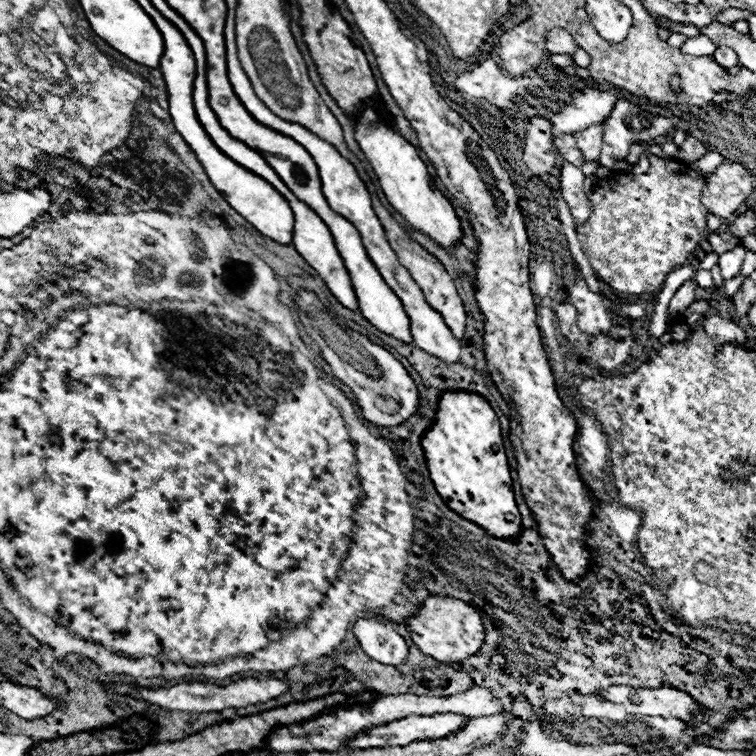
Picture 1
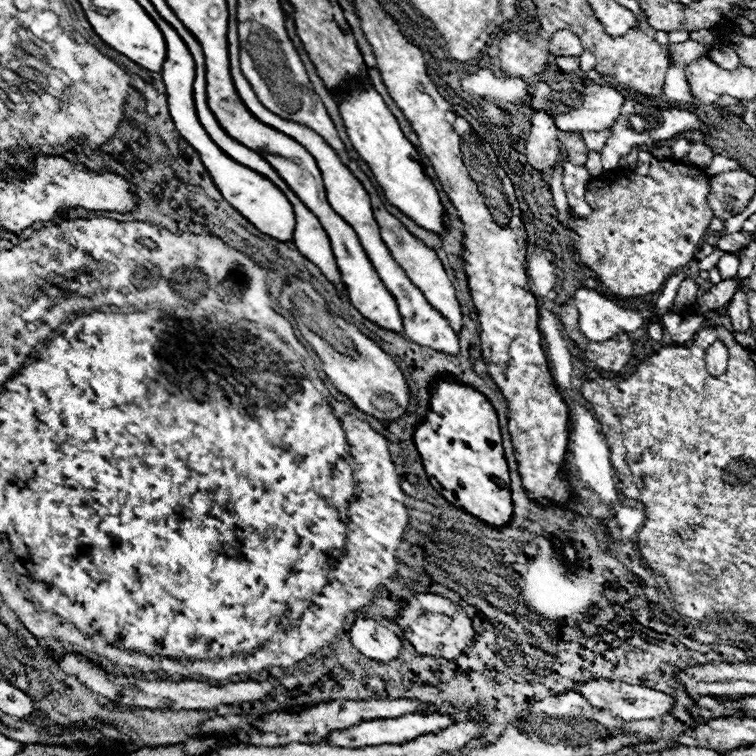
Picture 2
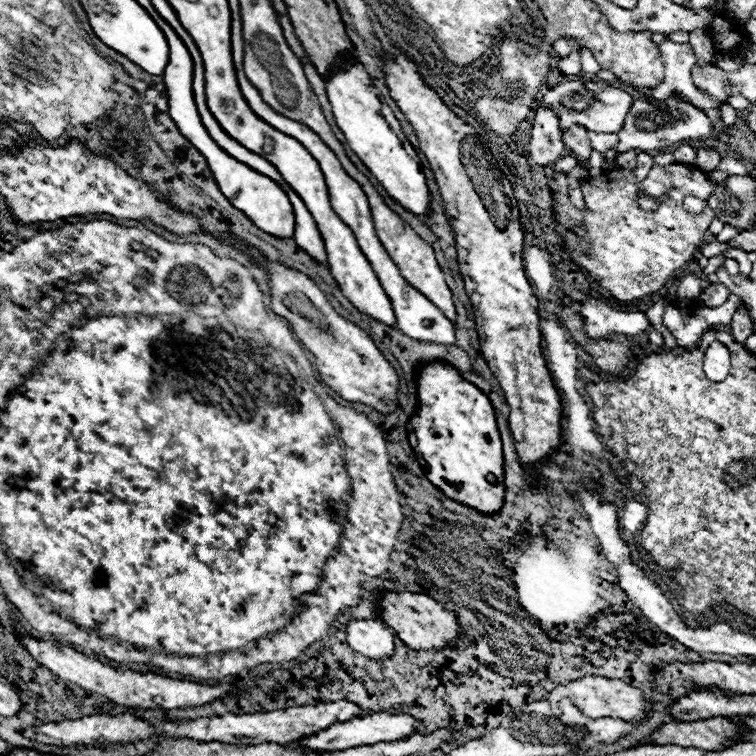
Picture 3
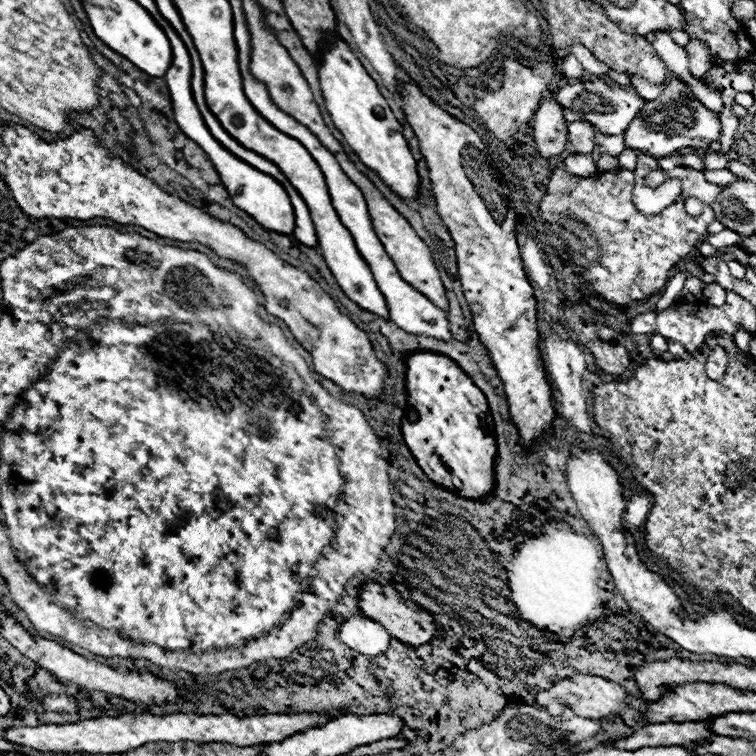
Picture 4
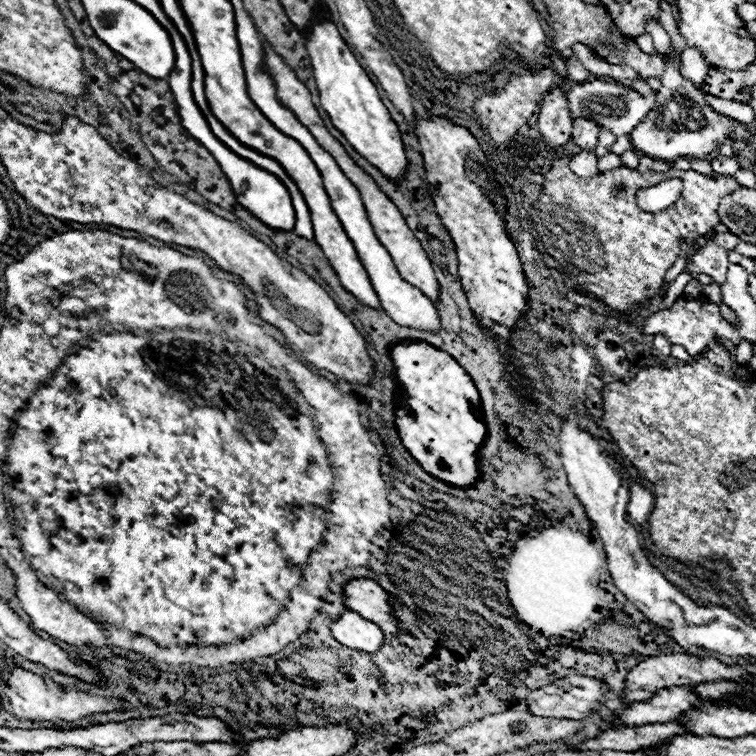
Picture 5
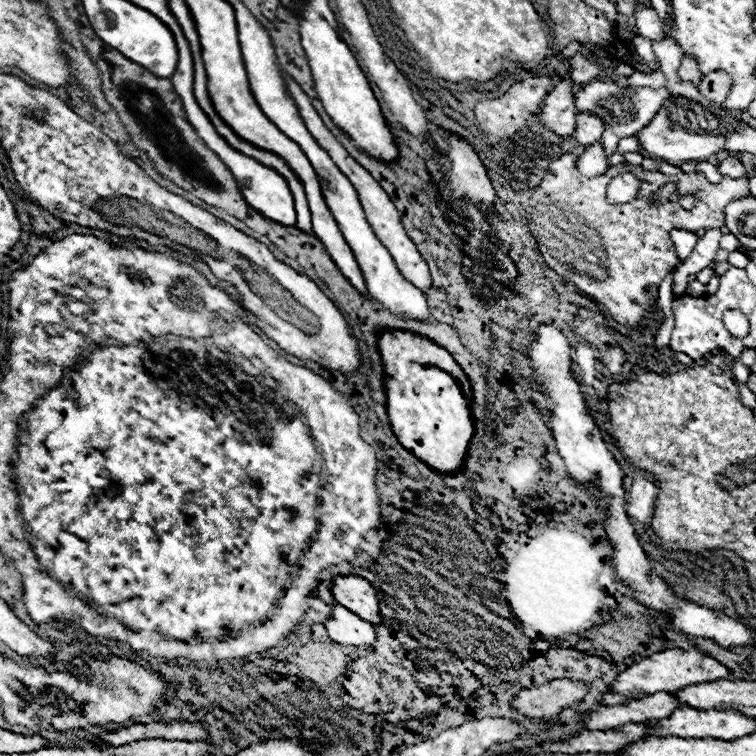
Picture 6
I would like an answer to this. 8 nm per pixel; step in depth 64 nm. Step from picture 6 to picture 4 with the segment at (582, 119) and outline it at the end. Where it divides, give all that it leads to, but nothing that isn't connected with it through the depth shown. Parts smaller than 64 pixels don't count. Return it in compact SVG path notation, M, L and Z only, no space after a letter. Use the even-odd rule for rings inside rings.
M584 122L568 124L568 142L576 154L592 154L594 150L594 128Z

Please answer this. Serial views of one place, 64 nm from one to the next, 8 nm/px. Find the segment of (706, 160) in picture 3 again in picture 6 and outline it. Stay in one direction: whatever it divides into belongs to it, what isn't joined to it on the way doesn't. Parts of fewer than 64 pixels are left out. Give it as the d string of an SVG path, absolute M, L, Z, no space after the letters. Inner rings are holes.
M734 156L722 160L716 168L718 168L718 172L720 172L722 176L730 176L730 178L742 178L742 176L746 174L746 168L744 168L744 166L740 164L740 160L734 158Z

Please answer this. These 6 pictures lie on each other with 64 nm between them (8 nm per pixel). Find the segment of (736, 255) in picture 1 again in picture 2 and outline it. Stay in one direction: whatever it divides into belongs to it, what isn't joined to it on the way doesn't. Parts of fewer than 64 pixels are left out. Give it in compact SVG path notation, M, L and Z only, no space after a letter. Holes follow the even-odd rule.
M724 254L722 258L720 258L720 262L718 262L718 270L720 270L720 275L723 279L733 278L736 276L736 268L738 268L738 264L740 264L740 258L738 258L738 254Z

